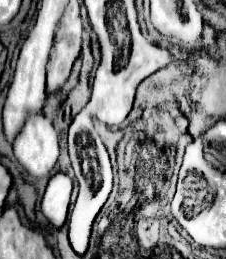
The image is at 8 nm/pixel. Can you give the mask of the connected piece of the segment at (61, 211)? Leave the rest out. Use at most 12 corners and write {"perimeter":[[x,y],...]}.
{"perimeter":[[49,179],[40,207],[55,229],[67,219],[73,183]]}

